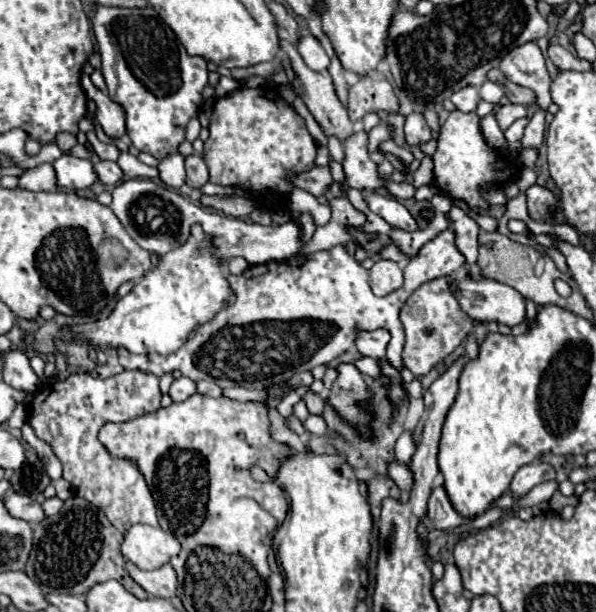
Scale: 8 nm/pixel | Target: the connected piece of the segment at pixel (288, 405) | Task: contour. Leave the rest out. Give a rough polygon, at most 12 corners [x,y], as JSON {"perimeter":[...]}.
{"perimeter":[[299,387],[284,397],[276,407],[288,418],[294,405],[309,388]]}

